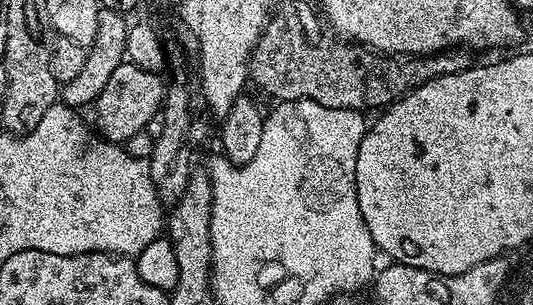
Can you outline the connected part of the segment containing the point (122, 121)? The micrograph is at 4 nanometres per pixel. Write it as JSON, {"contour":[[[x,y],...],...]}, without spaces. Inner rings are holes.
{"contour":[[[124,62],[113,70],[105,90],[96,98],[93,111],[99,115],[99,132],[104,141],[112,144],[128,142],[135,134],[144,131],[151,119],[160,115],[163,107],[165,80],[159,72],[150,72],[130,62]]]}

